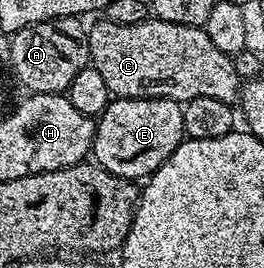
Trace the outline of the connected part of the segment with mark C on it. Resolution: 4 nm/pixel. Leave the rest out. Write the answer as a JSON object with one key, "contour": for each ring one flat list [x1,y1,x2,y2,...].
{"contour":[[148,16,141,24,113,24,106,20,98,20,87,30,87,43,89,44,89,56,91,57,91,65,97,68,97,72,101,72,102,78,105,79,105,88,109,88,109,92,115,98,168,98,180,104,200,98,201,96,209,96,213,100,221,100,228,104,235,104,239,101,239,91,241,89,241,80,237,76,237,68,235,67,234,57,225,52,221,52,221,48,217,48,217,44,213,44,213,40,209,40,206,29,201,26,186,26,185,24,173,24,172,22,162,22,161,19,154,16]]}

